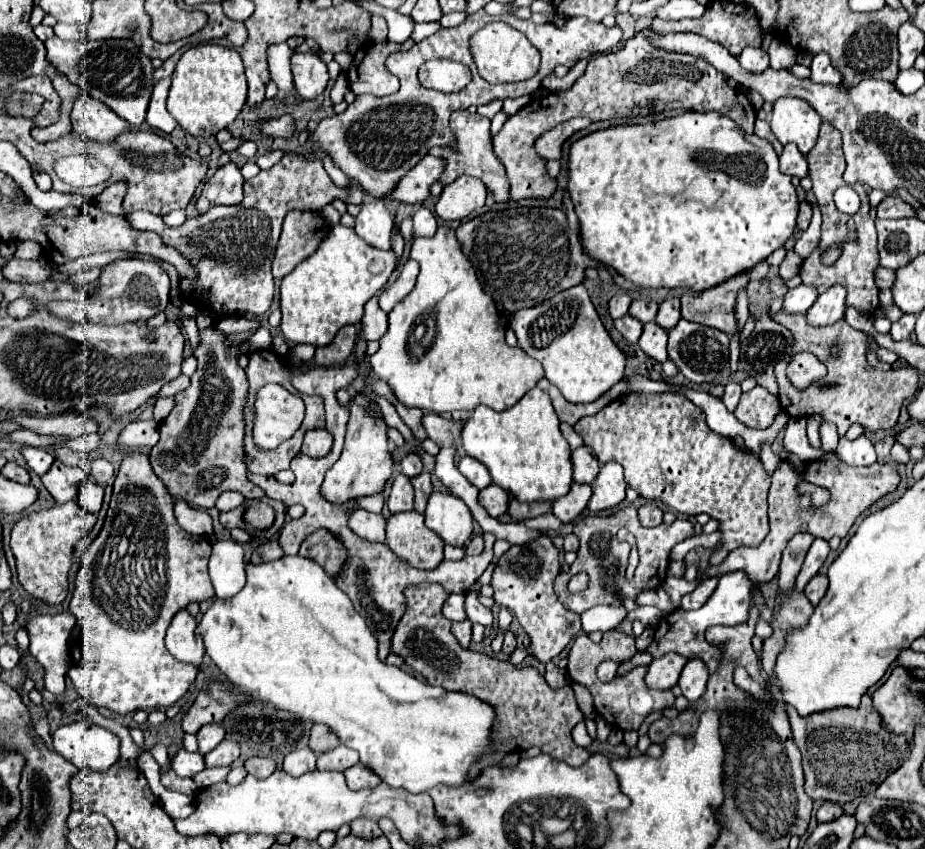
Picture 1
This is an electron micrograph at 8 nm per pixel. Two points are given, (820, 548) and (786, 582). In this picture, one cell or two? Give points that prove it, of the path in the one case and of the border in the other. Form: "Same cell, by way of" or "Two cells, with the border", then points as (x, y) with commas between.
Two cells, with the border (795, 588), (797, 576), (802, 570), (806, 555), (815, 538)

